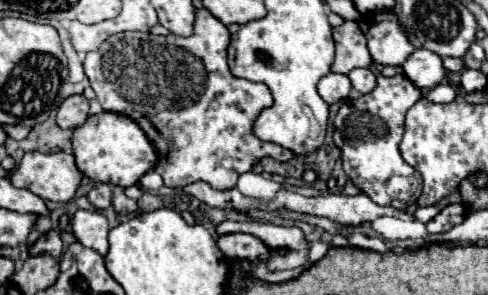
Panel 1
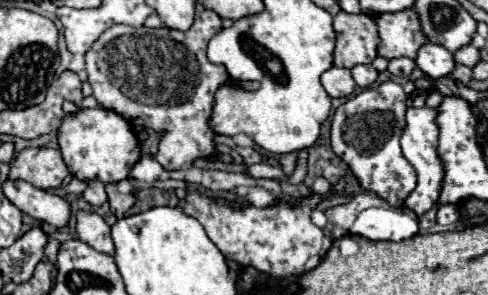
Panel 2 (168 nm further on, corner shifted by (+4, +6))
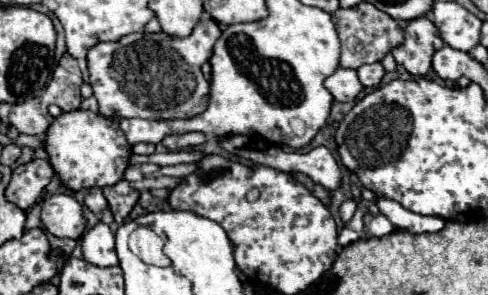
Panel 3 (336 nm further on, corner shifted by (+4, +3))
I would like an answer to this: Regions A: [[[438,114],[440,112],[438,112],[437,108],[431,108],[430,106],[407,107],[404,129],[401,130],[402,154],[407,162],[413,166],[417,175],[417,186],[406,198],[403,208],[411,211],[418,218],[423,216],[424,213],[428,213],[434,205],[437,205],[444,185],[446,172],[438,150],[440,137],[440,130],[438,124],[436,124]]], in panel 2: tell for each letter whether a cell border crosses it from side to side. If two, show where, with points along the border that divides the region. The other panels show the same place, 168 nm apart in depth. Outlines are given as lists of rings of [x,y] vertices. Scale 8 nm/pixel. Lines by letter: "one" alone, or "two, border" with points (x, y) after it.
A: one

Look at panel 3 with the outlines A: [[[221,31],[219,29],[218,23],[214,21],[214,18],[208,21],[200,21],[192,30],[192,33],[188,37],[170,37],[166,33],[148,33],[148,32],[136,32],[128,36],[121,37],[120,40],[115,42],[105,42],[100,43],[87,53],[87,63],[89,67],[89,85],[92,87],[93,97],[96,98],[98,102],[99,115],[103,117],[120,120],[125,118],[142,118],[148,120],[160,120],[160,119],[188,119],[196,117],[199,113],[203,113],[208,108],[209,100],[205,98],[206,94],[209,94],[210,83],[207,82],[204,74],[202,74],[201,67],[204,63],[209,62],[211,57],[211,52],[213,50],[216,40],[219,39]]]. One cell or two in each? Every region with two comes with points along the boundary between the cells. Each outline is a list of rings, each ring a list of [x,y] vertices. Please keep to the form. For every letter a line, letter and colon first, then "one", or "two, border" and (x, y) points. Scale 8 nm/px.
A: one

